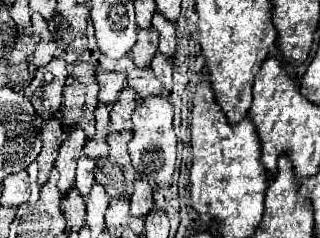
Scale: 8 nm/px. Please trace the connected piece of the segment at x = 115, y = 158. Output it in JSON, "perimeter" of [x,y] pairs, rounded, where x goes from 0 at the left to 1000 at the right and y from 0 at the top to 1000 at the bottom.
{"perimeter":[[[409,550],[347,559],[334,576],[341,651],[303,676],[297,702],[297,761],[328,794],[341,828],[391,828],[409,836],[416,769],[428,727],[416,727],[397,601],[409,592]]]}

